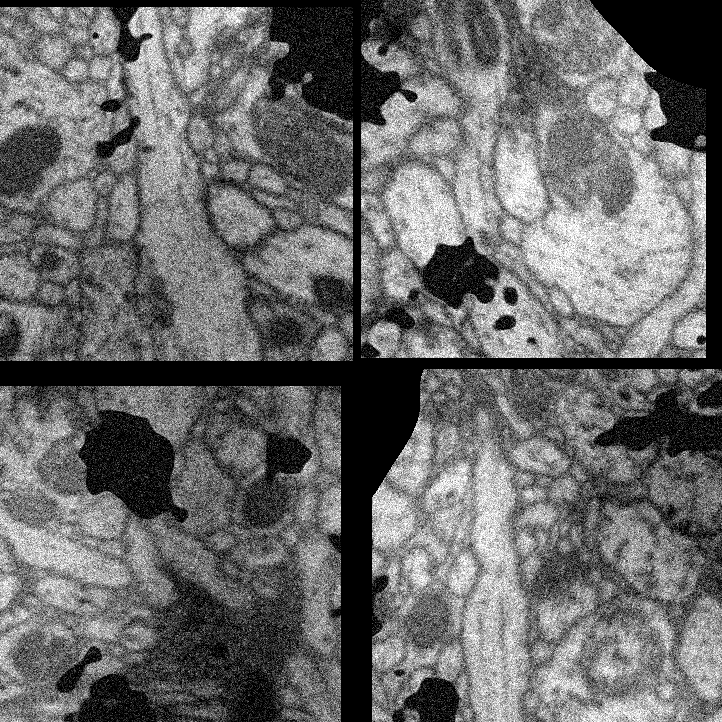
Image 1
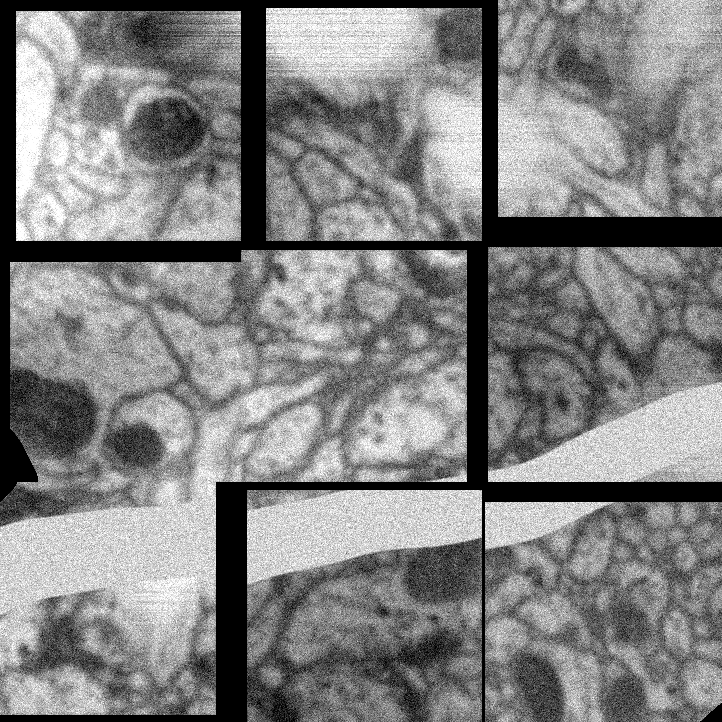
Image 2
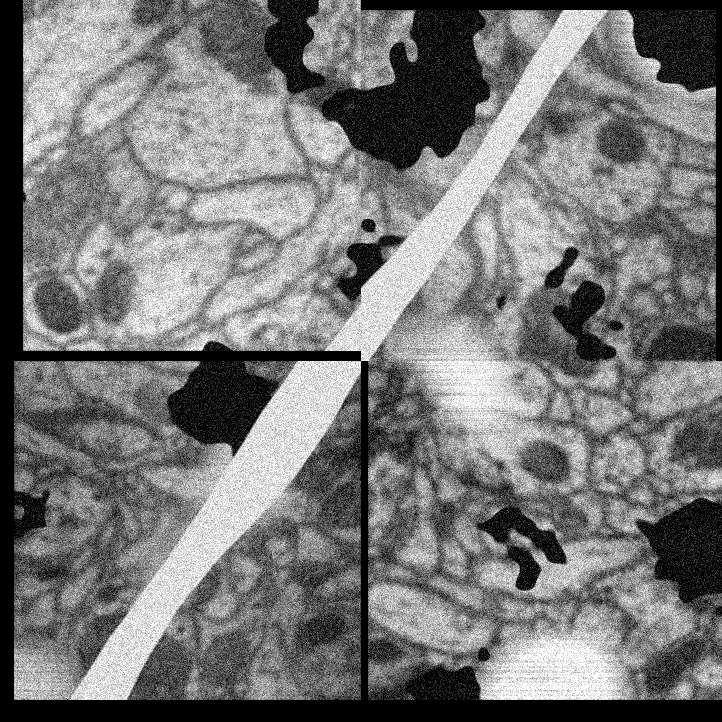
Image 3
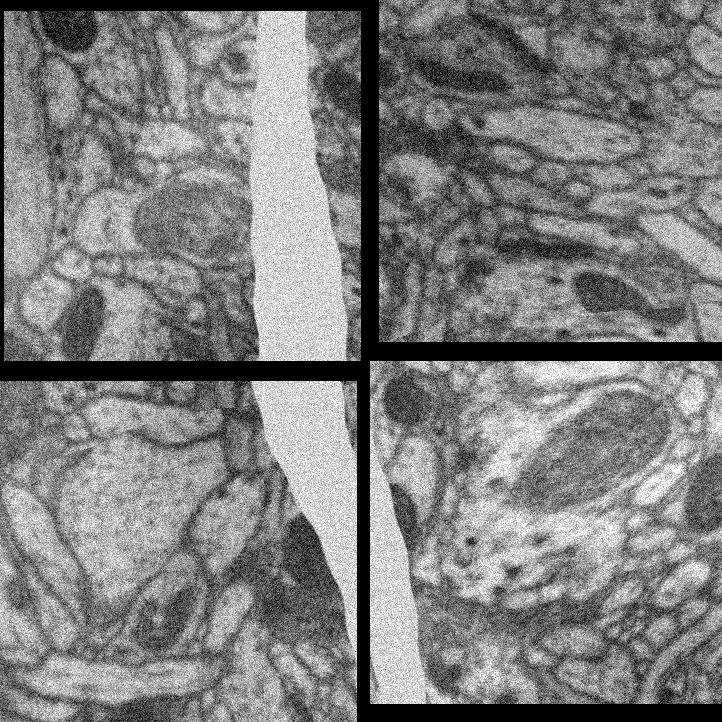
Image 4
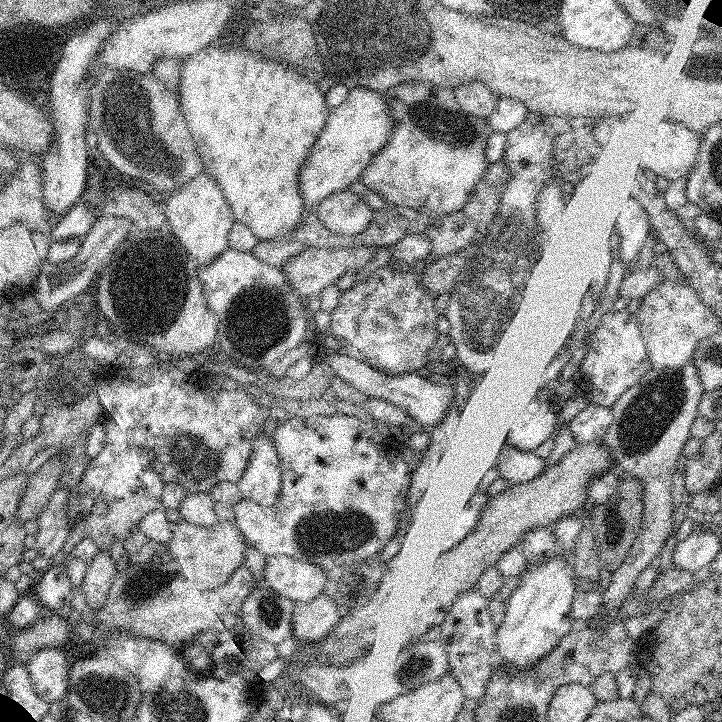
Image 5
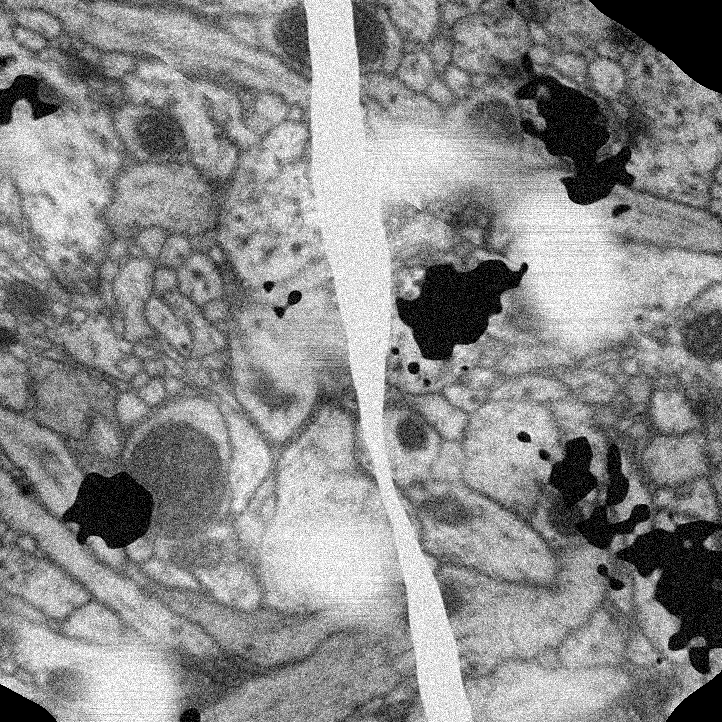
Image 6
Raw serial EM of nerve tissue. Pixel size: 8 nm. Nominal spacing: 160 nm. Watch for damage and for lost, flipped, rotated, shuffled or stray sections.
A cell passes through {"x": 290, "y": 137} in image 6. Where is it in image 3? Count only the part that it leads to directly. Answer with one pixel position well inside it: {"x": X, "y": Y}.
{"x": 622, "y": 458}

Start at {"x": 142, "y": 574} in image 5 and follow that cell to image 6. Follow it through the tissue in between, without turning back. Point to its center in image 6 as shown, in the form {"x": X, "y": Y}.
{"x": 179, "y": 200}

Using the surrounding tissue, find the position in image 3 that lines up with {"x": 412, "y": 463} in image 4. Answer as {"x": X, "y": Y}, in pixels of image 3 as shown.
{"x": 446, "y": 280}

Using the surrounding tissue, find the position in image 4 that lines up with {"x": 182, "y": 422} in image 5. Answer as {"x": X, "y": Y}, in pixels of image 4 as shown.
{"x": 545, "y": 463}

